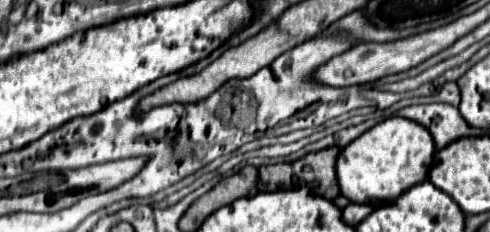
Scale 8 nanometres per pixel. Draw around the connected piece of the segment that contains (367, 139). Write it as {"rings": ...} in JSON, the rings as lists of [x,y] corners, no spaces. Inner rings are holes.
{"rings":[[[402,117],[386,119],[340,151],[336,173],[342,195],[352,203],[370,203],[374,207],[386,205],[410,187],[426,181],[430,163],[434,163],[434,151],[434,139],[430,139],[426,127]]]}

